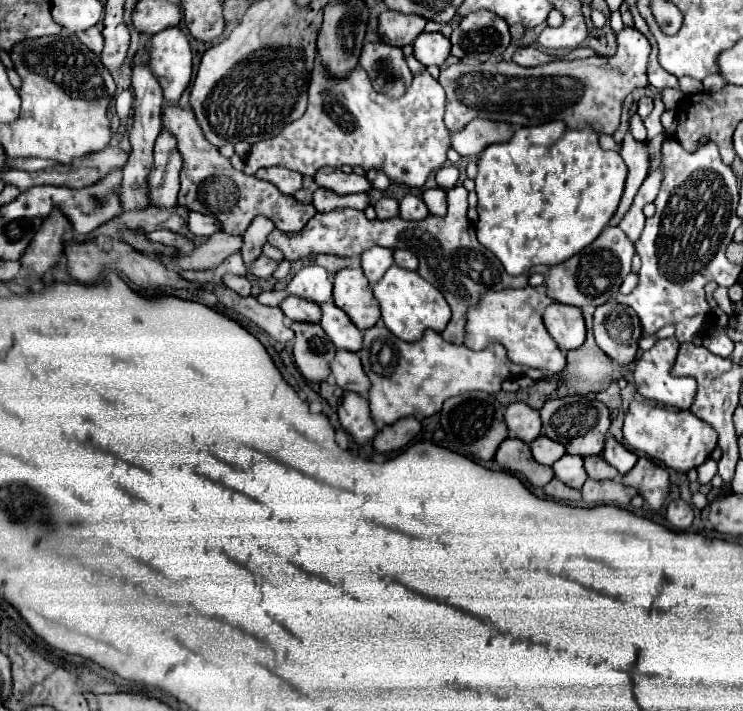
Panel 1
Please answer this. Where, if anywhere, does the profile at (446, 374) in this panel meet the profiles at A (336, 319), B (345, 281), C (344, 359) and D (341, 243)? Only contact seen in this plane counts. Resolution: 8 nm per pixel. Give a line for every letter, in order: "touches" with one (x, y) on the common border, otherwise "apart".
A: touches (361, 343)
B: touches (372, 326)
C: touches (365, 374)
D: touches (449, 341)

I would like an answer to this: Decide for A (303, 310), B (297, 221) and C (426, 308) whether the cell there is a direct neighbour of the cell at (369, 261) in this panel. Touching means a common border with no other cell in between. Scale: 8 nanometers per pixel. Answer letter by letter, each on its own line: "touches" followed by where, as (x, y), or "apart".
A: apart
B: apart
C: touches (384, 274)

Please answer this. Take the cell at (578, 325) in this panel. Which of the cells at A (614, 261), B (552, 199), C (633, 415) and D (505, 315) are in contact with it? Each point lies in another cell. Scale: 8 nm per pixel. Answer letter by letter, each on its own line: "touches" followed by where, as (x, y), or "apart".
A: touches (568, 305)
B: apart
C: apart
D: touches (548, 331)

